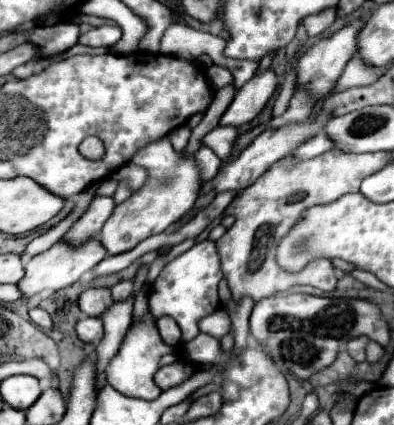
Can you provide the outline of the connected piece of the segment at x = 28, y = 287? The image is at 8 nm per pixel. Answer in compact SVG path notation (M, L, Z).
M88 241L88 245L82 245L80 249L68 249L68 245L56 243L48 251L32 257L24 265L24 277L18 281L16 287L24 299L30 299L30 297L40 295L40 293L54 293L54 291L66 289L66 287L74 285L82 277L82 273L90 271L104 257L106 257L106 253L104 253L100 241Z

